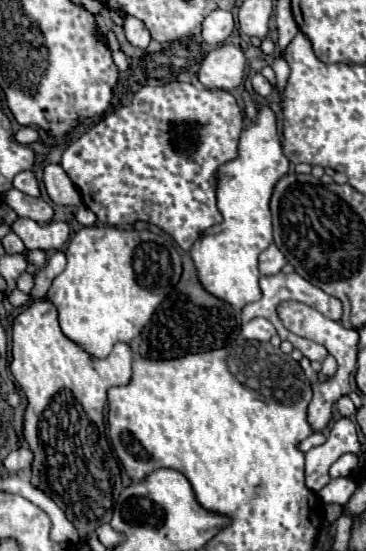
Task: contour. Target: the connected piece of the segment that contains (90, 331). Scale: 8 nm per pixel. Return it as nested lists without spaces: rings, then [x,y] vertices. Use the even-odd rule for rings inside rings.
[[[90,226],[90,228],[82,228],[68,244],[66,248],[66,258],[68,258],[68,264],[64,268],[62,274],[58,274],[48,290],[48,300],[56,304],[58,308],[58,316],[60,316],[60,328],[62,332],[78,342],[84,350],[88,350],[92,356],[96,358],[106,358],[110,352],[112,352],[112,346],[116,342],[132,342],[132,338],[136,338],[140,334],[140,330],[146,326],[146,322],[152,318],[154,310],[158,308],[158,304],[168,296],[168,292],[178,284],[180,280],[180,274],[182,274],[182,264],[180,264],[180,254],[178,254],[178,248],[174,244],[172,238],[166,238],[166,236],[160,236],[160,234],[154,234],[150,230],[124,230],[124,228],[114,228],[114,226]]]

